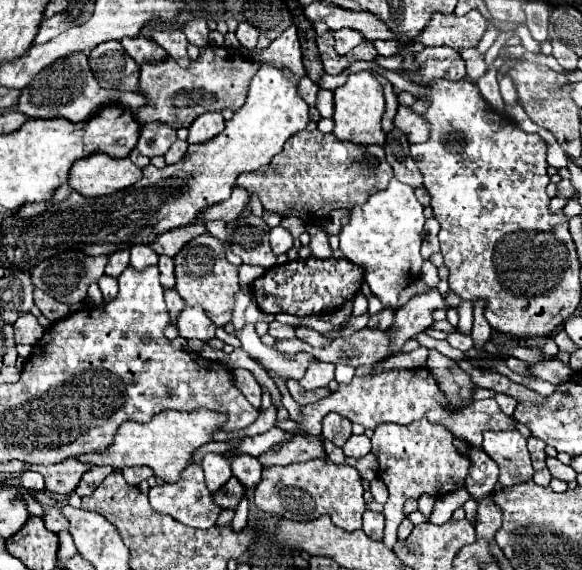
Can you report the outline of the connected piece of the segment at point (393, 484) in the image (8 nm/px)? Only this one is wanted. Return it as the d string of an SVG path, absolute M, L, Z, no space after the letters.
M426 418L412 422L408 426L382 424L374 430L372 454L378 458L378 464L380 464L378 478L388 486L388 492L390 492L388 502L384 504L384 516L386 516L384 544L388 548L392 548L394 542L398 540L396 528L404 520L402 506L406 500L410 498L418 500L424 494L436 498L464 486L470 460L456 450L452 440L454 436L448 428L444 428L442 424L432 424Z

